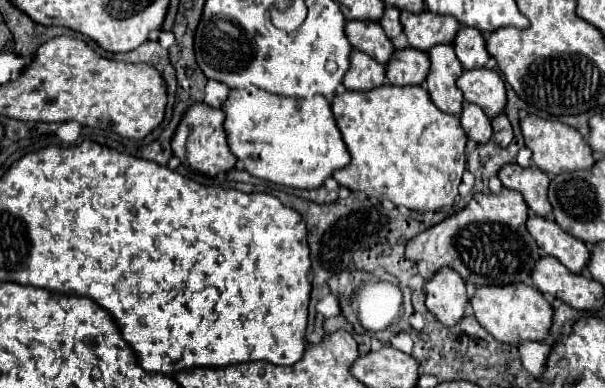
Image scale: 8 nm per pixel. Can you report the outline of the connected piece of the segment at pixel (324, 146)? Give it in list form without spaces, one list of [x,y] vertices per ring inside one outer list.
[[[255,85],[235,87],[223,103],[231,153],[243,161],[245,171],[253,177],[293,189],[319,189],[325,179],[351,163],[331,104],[332,99],[321,95],[299,99],[279,97]]]

